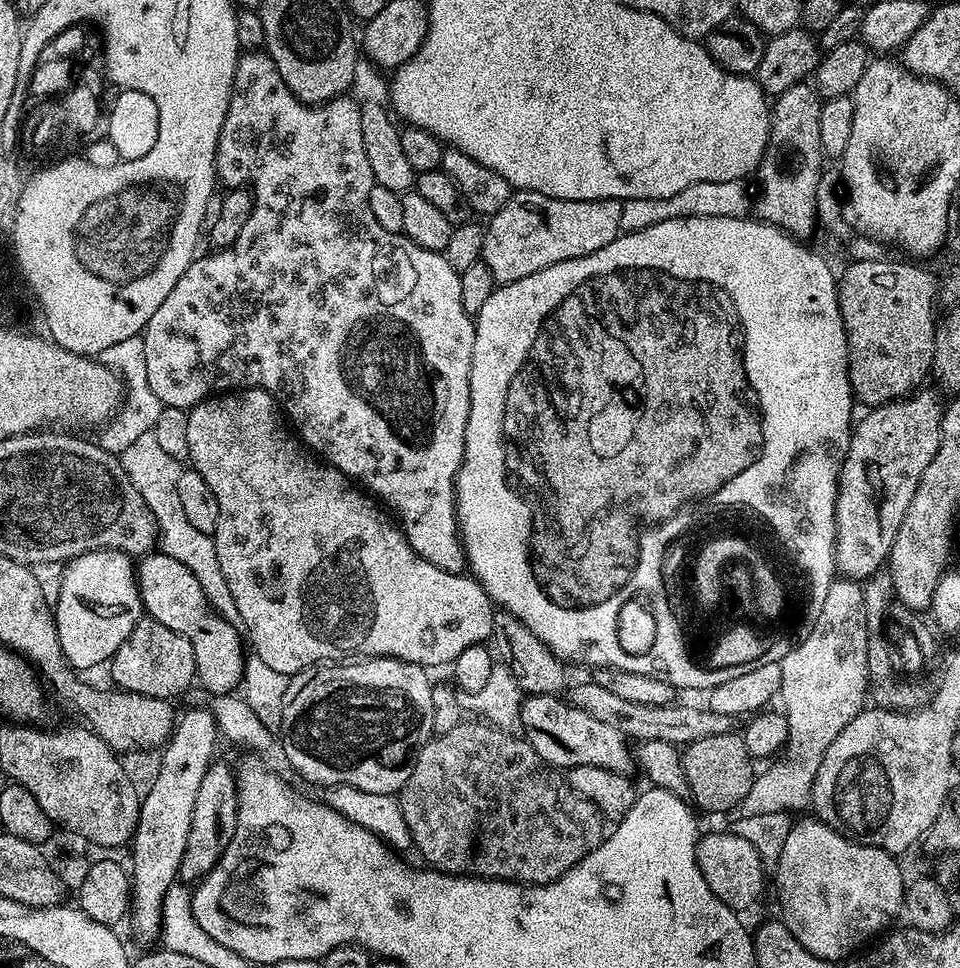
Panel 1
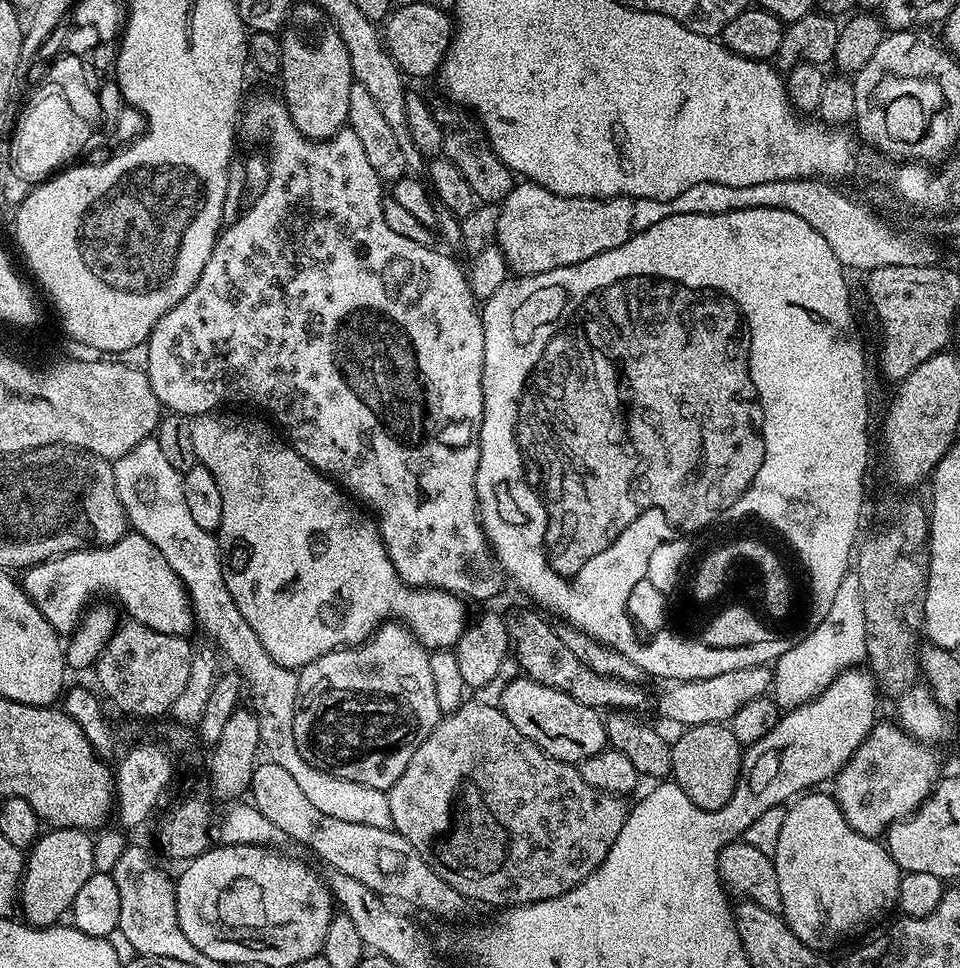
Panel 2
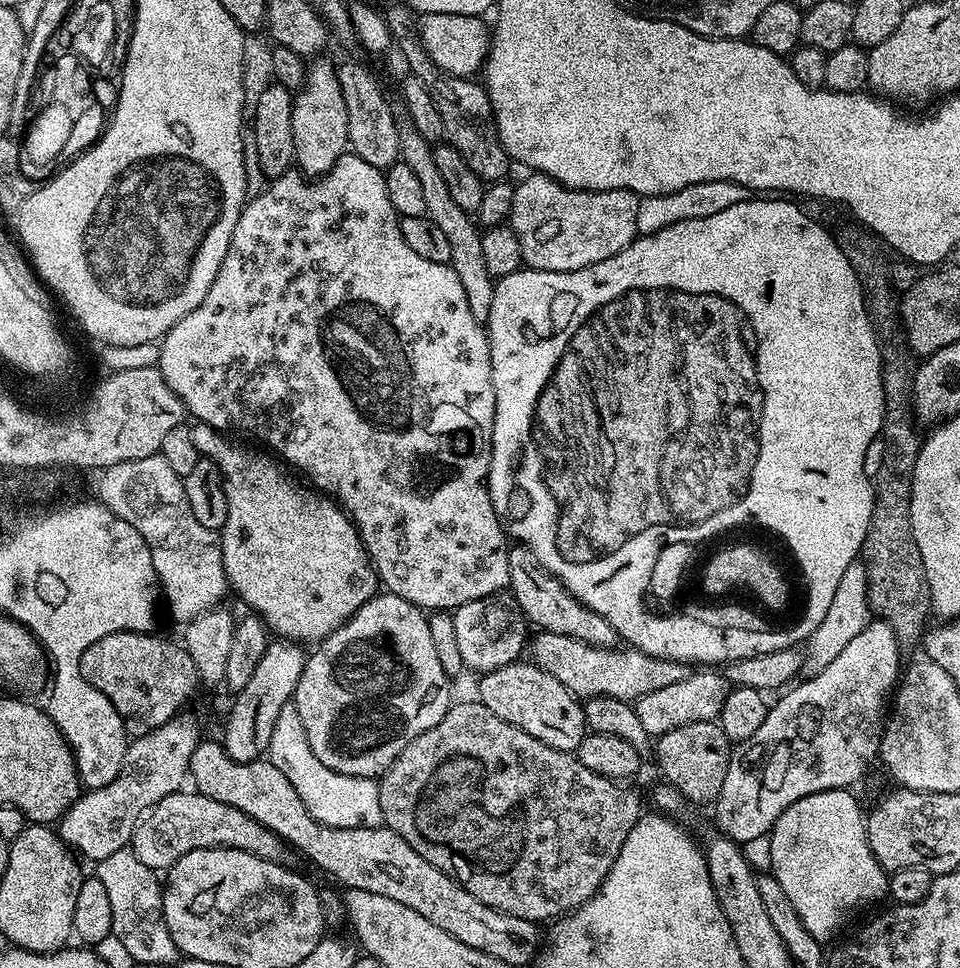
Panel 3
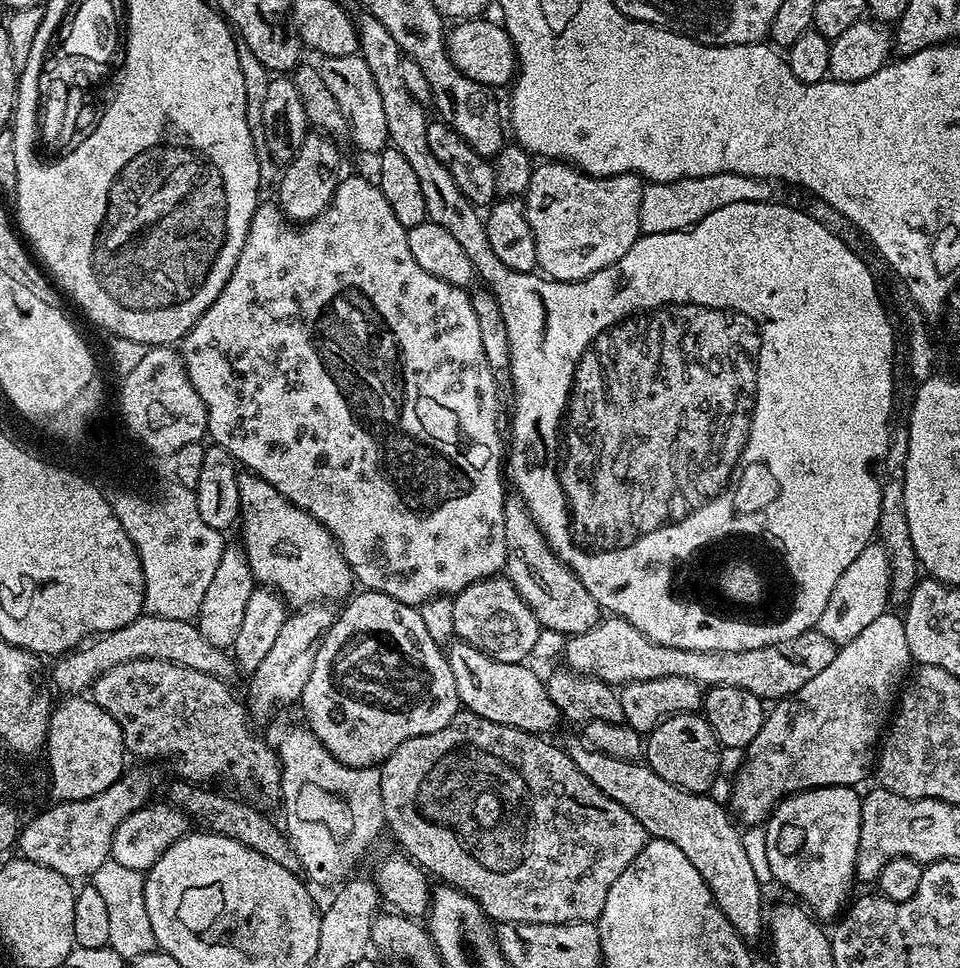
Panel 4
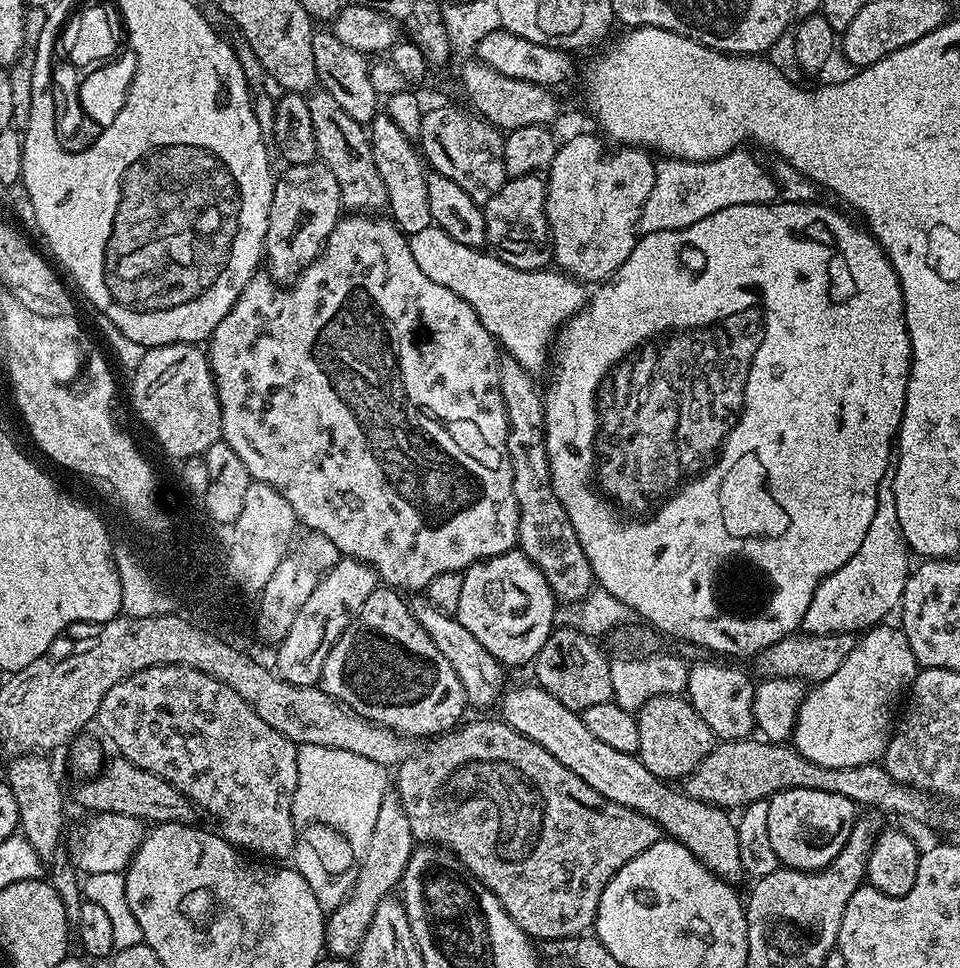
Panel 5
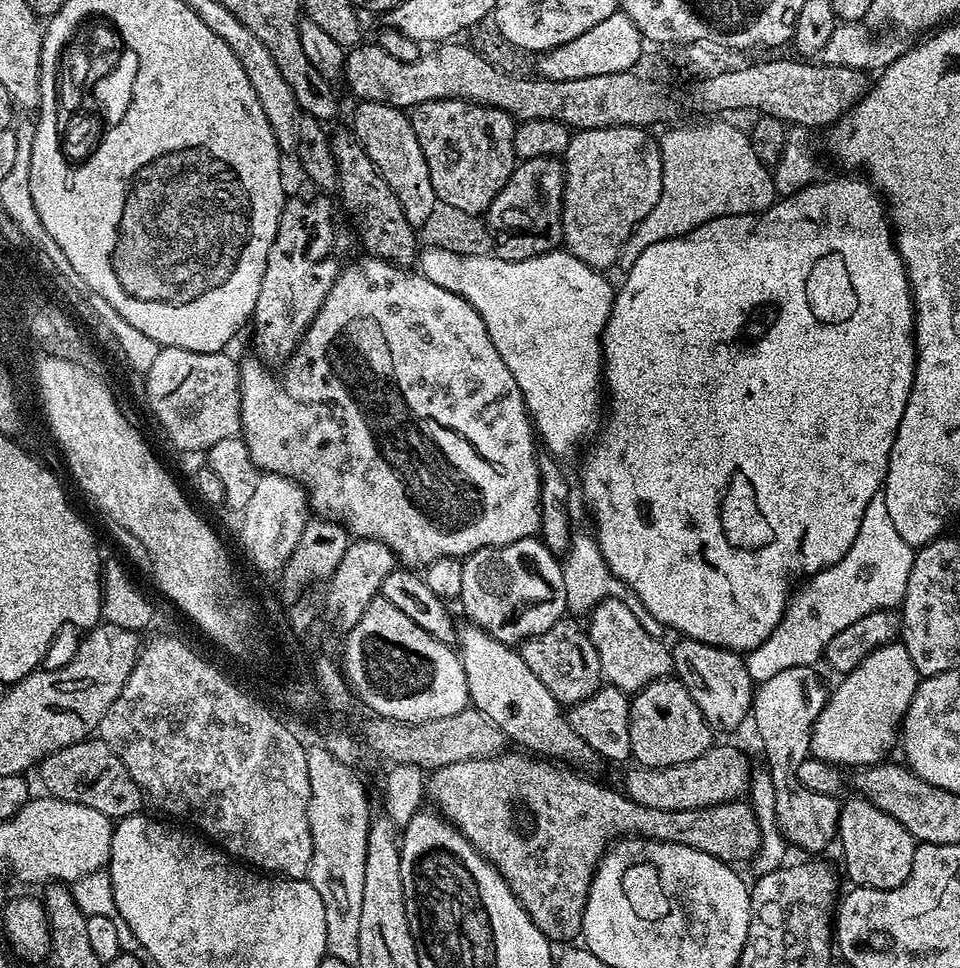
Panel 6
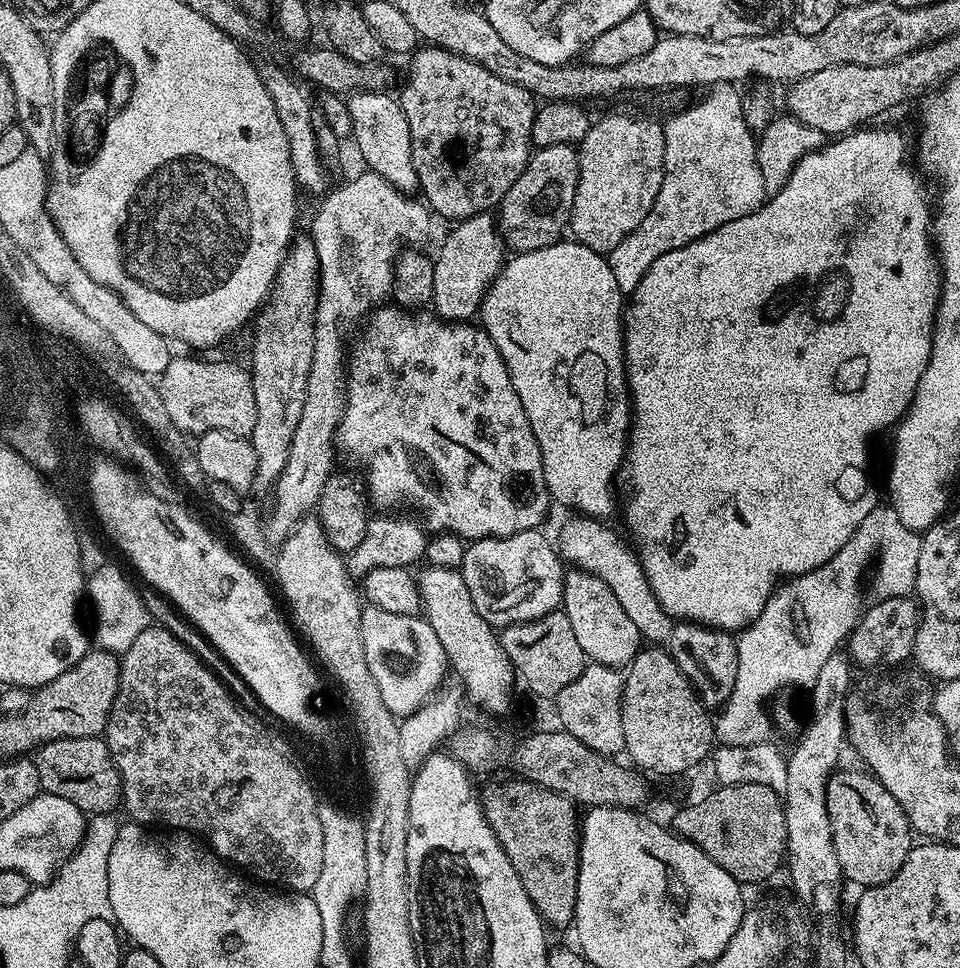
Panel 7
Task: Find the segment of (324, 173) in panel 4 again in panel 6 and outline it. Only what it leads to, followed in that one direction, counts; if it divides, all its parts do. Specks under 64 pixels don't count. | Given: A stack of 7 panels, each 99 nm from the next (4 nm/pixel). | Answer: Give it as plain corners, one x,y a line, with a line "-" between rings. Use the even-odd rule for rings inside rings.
289,199
266,258
266,274
262,274
262,286
258,286
258,302
250,324
252,344
265,361
291,353
300,343
308,323
316,317
316,311
338,275
335,258
328,256
331,252
331,206
324,200

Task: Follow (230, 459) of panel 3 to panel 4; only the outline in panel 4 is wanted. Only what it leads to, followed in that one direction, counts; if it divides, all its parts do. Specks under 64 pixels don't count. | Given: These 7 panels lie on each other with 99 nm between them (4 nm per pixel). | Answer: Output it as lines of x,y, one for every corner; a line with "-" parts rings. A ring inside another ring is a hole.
249,470
240,472
238,498
238,529
244,535
242,547
257,585
279,592
285,605
293,609
308,604
343,601
353,591
352,568
330,530
326,530
318,518
278,494
270,482

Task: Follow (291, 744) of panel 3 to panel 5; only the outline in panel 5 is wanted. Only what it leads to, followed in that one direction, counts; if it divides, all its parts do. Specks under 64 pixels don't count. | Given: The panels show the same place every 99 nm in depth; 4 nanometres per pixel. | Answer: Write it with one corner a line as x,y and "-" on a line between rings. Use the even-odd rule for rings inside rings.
302,744
297,747
296,753
298,754
298,786
294,790
294,802
292,803
292,821
296,831
294,867
296,871
302,874
302,878
306,878
306,882
310,882
310,890
314,890
314,898
318,898
318,902
323,906
325,913
330,913
352,892
352,880
348,878
346,880
336,880
336,876
344,876
348,871
351,873
357,867
364,847
370,842
370,834
374,834
374,822
378,818
378,806
382,806
382,798
390,790
390,772
385,765
370,762
370,758
362,758
362,754
350,754
350,750

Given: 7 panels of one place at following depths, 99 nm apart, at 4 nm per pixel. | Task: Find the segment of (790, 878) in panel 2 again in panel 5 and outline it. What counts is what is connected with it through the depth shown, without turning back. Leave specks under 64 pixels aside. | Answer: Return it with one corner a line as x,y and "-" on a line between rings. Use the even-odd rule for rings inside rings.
802,787
780,791
769,797
764,808
767,812
768,834
772,848
783,867
820,871
838,856
849,838
858,815
857,805
845,795
829,794

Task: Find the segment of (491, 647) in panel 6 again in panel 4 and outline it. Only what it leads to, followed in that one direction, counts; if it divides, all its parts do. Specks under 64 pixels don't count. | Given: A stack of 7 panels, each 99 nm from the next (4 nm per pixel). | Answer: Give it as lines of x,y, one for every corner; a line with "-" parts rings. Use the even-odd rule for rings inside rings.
583,742
567,745
566,751
568,757
578,766
578,770
582,770
582,774
586,774
586,778
590,778
590,782
594,782
594,786
598,786
598,790
602,790
602,794
606,794
610,798
614,798
614,802
626,806
626,810
630,810
630,814
634,814
634,818
638,818
638,822
642,822
649,837
665,840
678,846
678,850
682,850
682,854
686,854
686,858
690,858
690,866
694,866
694,870
698,870
698,874
702,874
702,882
706,882
718,910
722,910
722,914
726,914
726,922
730,922
730,926
734,926
734,930
744,941
753,942
752,940
759,938
760,931
765,931
766,928
766,904
764,908
764,896
760,893
762,885
754,874
753,866
749,863
749,856
745,853
741,829
734,823
733,817
725,805
724,809
718,801
711,800
711,795
687,792
666,782
666,778
658,778
658,774
654,774
654,770
648,767
647,763
610,758

